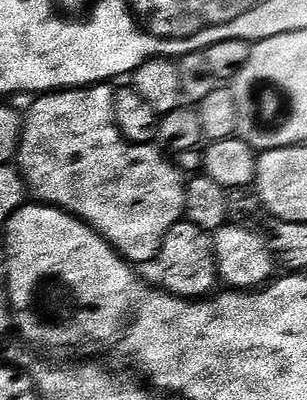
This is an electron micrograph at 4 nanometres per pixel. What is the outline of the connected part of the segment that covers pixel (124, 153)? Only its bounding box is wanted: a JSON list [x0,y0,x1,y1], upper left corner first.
[18,85,185,263]

